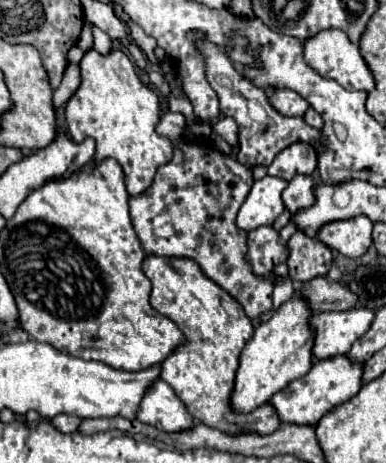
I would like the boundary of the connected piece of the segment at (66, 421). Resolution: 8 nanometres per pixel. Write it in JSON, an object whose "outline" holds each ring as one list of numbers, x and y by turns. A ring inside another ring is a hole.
{"outline":[[57,415,55,419,51,419,51,423,53,423,59,431,63,431,63,433,73,433,73,431,79,429,81,419,77,419,77,417,73,417,73,415]]}

